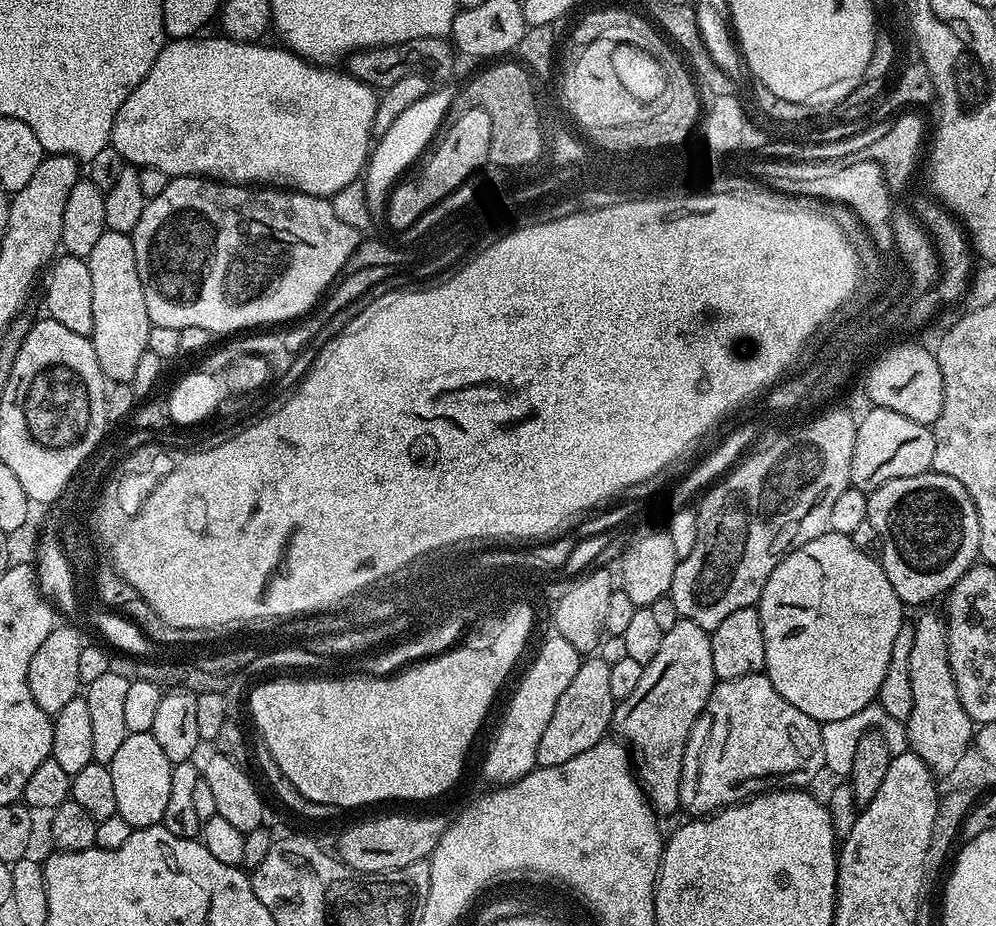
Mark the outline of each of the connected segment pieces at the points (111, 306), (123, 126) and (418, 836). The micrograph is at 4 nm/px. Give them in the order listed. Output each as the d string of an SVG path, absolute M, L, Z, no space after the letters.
M106 230L86 259L94 302L94 330L90 339L94 354L98 354L98 366L102 366L109 381L129 383L138 367L138 358L148 351L148 335L153 325L150 314L146 314L146 294L142 294L131 235Z
M204 34L199 38L189 38L187 40L169 39L167 43L165 43L164 49L158 54L158 58L154 58L154 66L150 66L150 74L146 74L146 78L142 78L142 82L138 82L138 86L134 86L130 98L126 98L126 102L122 102L122 110L118 110L118 114L114 118L110 146L114 150L118 150L118 154L122 154L124 161L139 169L145 168L146 166L154 166L157 170L163 170L170 178L178 176L203 176L209 180L218 180L226 184L239 184L241 186L271 186L277 190L291 190L294 192L301 192L307 196L322 196L325 198L335 196L337 192L341 192L341 190L348 186L350 182L361 179L362 173L365 171L365 165L369 160L370 149L374 144L372 127L374 126L374 114L376 113L376 101L378 99L377 89L371 88L370 85L366 82L362 82L358 78L349 76L347 71L340 70L340 72L335 72L337 70L335 67L317 66L310 60L302 59L296 52L288 51L288 49L283 46L267 48L267 43L264 42L243 44L237 40L229 40L228 37L223 34L215 34L216 36L208 35L209 34Z
M380 816L348 828L340 836L341 864L354 872L389 872L410 862L428 860L442 838L446 820L440 816Z

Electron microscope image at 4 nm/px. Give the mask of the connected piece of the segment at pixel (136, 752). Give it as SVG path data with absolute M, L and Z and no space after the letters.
M129 732L118 754L114 754L110 767L114 778L114 799L118 802L116 815L126 818L133 830L161 823L170 798L174 765L170 758L166 758L162 746L158 746L158 738L154 738L151 732Z

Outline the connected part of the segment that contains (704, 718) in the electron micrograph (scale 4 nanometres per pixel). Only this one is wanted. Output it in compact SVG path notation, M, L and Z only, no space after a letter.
M755 672L748 674L742 678L730 678L716 683L712 688L710 698L706 702L706 706L702 710L702 714L694 722L694 726L688 735L686 742L686 754L682 758L682 782L680 783L680 807L687 815L692 818L703 818L709 814L715 814L721 808L726 808L730 804L738 804L747 801L753 794L759 793L761 790L772 790L779 786L784 790L804 790L809 787L808 783L815 778L819 772L823 773L824 755L822 754L822 734L820 733L820 724L814 718L810 718L806 714L802 714L802 710L798 710L798 706L790 706L790 702L786 702L786 698L782 698L782 694L778 694L778 690L774 690L774 686L770 682L770 678L766 674Z

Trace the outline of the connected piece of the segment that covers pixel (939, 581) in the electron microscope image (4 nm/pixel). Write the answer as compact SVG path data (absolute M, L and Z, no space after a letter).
M929 470L917 476L894 478L882 486L878 486L868 493L868 521L870 522L870 526L874 526L874 530L878 530L878 534L880 535L878 559L886 570L886 578L890 578L890 586L894 586L894 594L898 594L898 598L905 606L912 606L912 604L924 604L920 606L931 605L928 603L935 596L940 598L947 594L954 586L954 582L958 582L958 578L962 578L962 574L966 574L966 570L977 563L980 554L980 535L978 534L978 514L974 510L974 502L970 498L970 494L962 486L962 482L958 482L946 474L938 474Z

